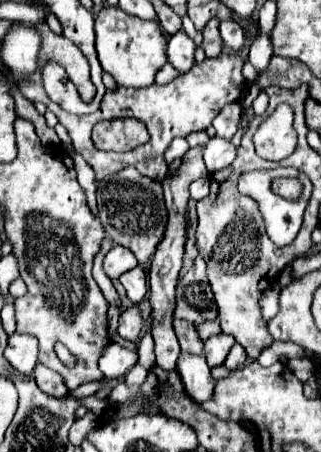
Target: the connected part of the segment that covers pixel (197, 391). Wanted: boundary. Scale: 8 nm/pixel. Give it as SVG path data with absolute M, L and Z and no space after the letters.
M181 353L177 361L177 371L181 375L181 381L189 397L199 399L199 401L207 401L211 397L215 379L211 377L211 369L203 355Z

